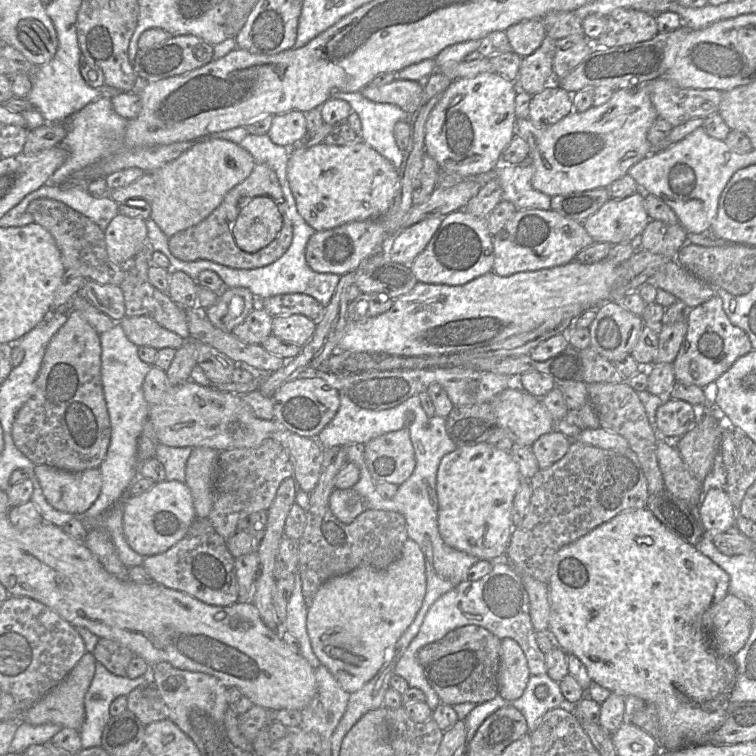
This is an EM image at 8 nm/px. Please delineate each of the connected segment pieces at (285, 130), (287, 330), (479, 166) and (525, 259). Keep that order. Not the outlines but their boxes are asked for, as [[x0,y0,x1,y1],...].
[[267,111,307,148],[272,314,316,347],[426,72,518,179],[492,209,595,276]]

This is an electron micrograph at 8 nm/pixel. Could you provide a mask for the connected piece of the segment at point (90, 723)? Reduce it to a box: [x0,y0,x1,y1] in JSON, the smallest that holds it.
[79,663,145,749]

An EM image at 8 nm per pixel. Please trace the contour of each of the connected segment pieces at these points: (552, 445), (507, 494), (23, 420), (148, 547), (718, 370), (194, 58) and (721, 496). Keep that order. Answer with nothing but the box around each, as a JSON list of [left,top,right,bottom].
[[531,429,572,469],[436,441,522,560],[12,310,111,472],[122,480,196,557],[673,294,752,389],[132,35,213,81],[699,488,735,536]]

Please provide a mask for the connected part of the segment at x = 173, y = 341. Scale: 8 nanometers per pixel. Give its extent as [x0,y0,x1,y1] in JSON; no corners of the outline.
[116,315,186,350]

